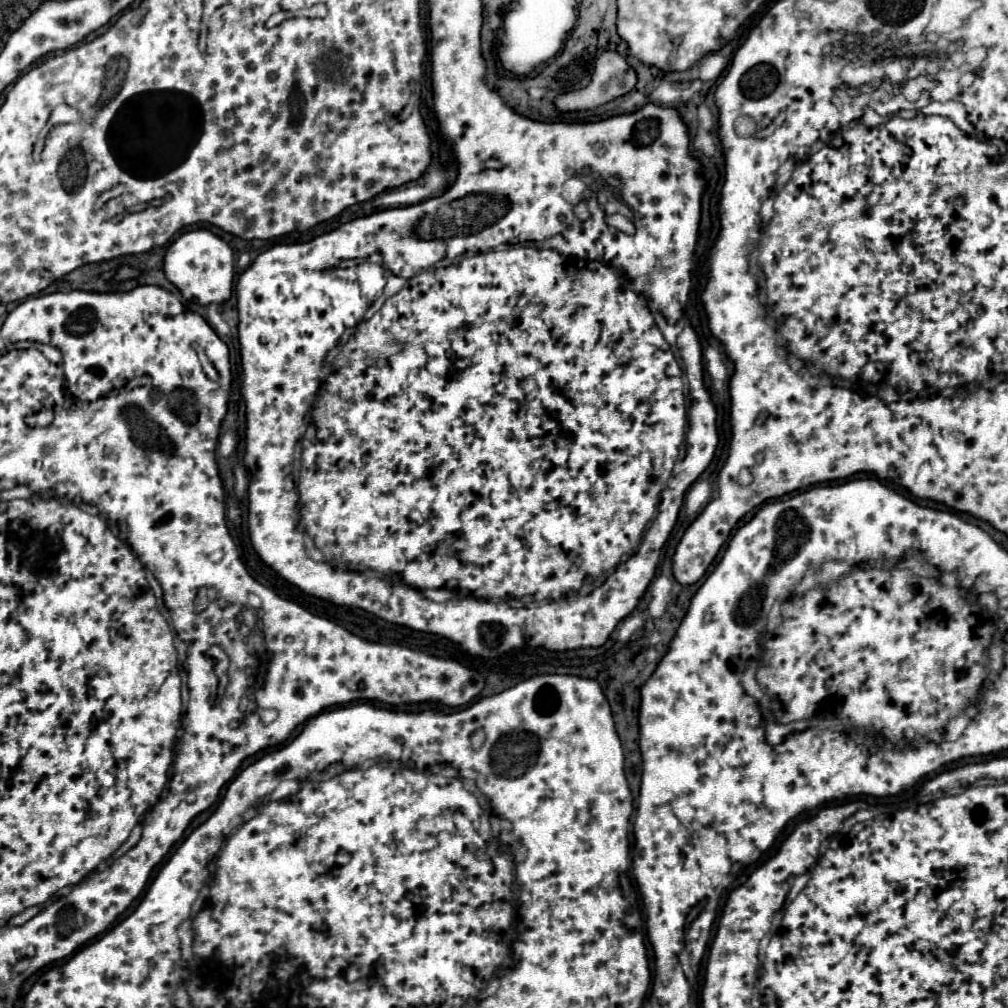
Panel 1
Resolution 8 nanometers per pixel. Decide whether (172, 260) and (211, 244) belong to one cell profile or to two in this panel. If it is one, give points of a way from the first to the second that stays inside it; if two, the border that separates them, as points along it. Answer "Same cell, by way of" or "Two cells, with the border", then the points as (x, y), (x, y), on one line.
Same cell, by way of (180, 258)

